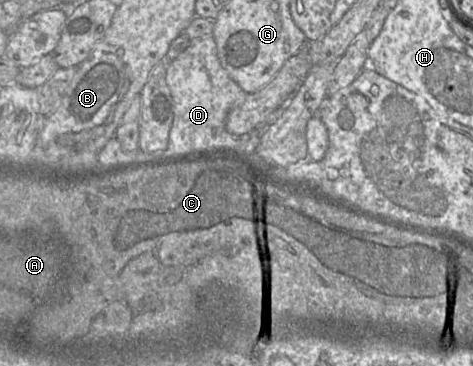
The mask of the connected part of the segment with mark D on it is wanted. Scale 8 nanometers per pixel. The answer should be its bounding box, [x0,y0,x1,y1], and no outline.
[97,35,248,174]

